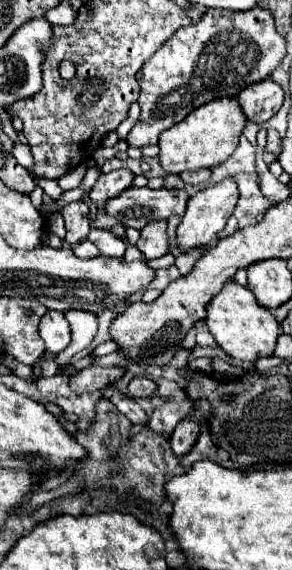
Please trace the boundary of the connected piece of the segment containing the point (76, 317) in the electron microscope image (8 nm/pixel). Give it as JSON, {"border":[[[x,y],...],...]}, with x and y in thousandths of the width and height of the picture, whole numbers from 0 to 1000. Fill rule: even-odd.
{"border":[[[229,546],[223,556],[243,570],[243,602],[223,616],[202,619],[202,640],[236,640],[236,630],[305,609],[332,584],[332,553],[298,546]]]}

